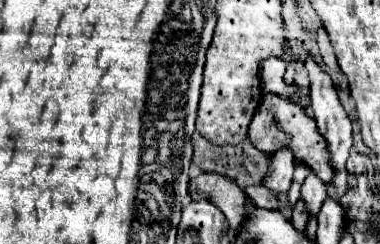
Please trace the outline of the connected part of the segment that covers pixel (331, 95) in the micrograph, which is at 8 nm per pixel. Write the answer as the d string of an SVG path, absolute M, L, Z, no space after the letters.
M312 59L306 61L306 71L310 75L310 99L312 99L312 111L314 111L314 121L318 125L318 133L322 133L322 137L326 139L326 145L330 149L330 161L334 161L334 169L338 169L338 173L334 173L334 181L330 181L330 191L328 197L334 201L340 201L340 197L346 193L346 159L350 155L352 149L352 123L346 115L346 111L342 109L338 95L336 95L336 87L330 79L328 73L324 73Z

